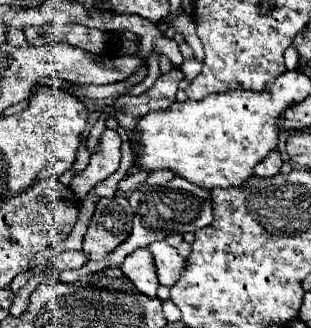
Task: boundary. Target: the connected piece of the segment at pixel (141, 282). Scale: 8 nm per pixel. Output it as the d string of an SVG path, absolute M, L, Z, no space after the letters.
M138 249L130 253L124 263L120 265L122 273L134 283L138 291L142 291L148 297L156 297L158 279L156 279L156 265L152 259L152 253L148 249Z

